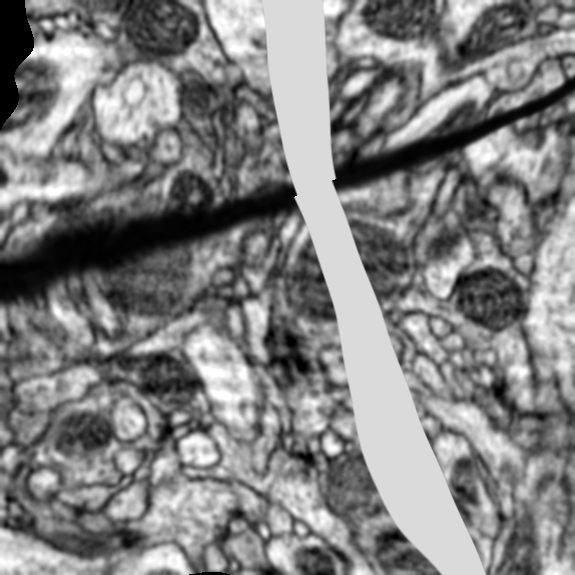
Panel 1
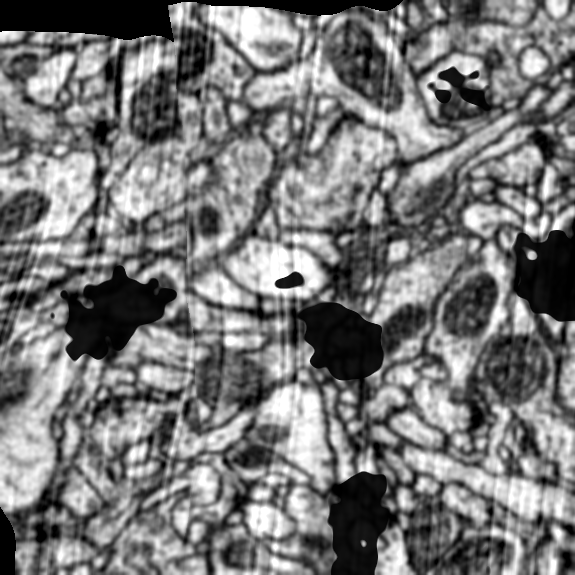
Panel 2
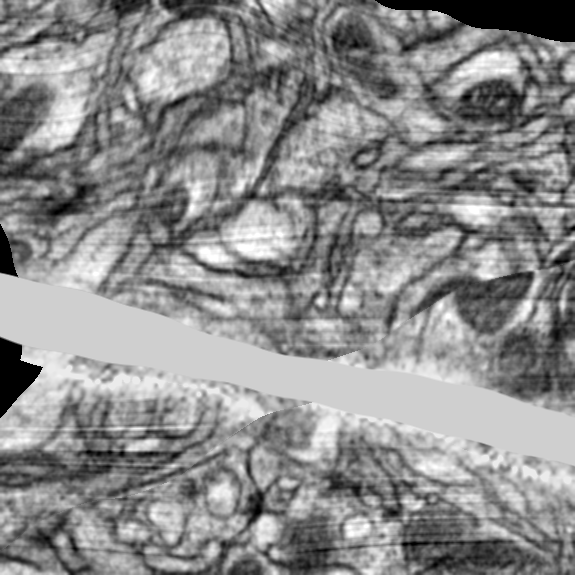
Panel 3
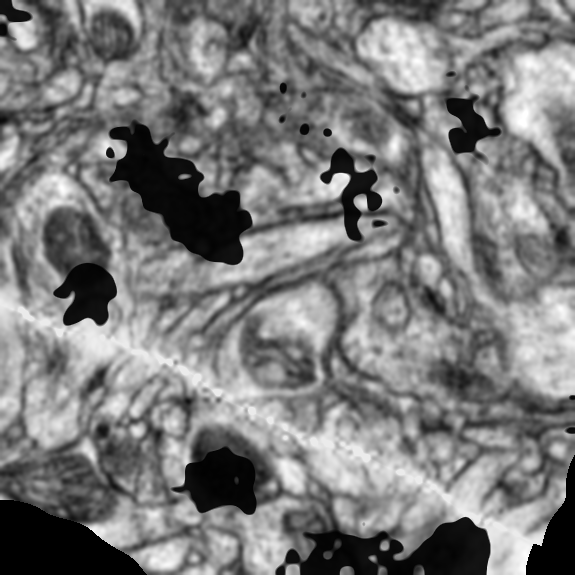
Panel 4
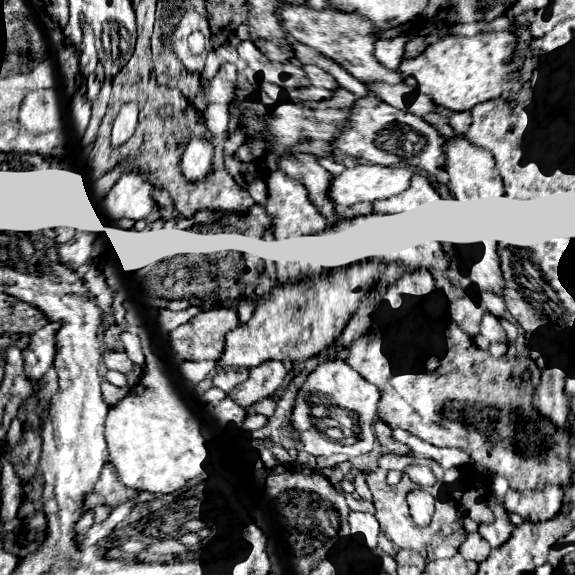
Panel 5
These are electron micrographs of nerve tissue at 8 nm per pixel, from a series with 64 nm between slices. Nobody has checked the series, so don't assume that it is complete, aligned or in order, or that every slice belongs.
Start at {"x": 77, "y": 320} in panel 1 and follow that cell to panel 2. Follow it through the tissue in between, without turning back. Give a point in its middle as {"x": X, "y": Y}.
{"x": 147, "y": 469}

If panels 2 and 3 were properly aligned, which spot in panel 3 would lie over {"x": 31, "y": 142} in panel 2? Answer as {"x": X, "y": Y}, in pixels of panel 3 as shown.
{"x": 50, "y": 24}

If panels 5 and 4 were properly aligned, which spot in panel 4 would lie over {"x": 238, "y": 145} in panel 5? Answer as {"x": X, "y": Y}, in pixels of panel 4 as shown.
{"x": 235, "y": 136}

